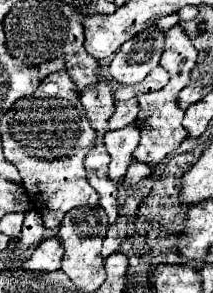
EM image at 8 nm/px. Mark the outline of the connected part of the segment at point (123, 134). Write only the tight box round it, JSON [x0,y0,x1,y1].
[106,125,140,185]

